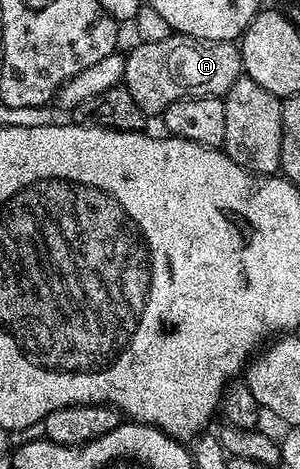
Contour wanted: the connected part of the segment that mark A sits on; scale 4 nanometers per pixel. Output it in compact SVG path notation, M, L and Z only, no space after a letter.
M172 33L170 38L165 40L157 40L156 42L139 42L131 51L125 54L125 72L123 73L122 85L126 86L129 96L133 96L133 100L137 100L137 108L143 110L144 115L155 116L162 115L165 108L169 108L169 104L173 104L177 100L185 100L186 98L217 98L229 92L229 88L243 74L243 51L235 42L204 42L201 38L193 38L185 34Z

